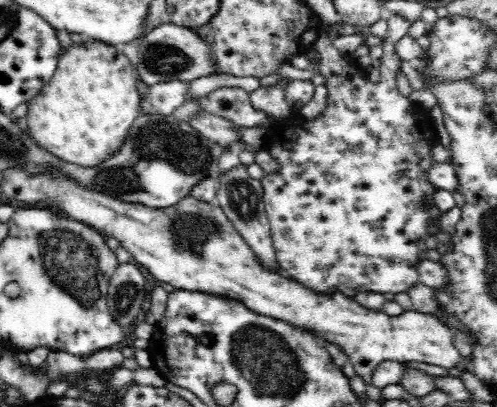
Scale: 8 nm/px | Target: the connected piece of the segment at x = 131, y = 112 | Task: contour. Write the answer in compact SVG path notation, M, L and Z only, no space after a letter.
M94 40L62 49L53 77L28 103L30 136L39 147L67 163L97 167L115 155L140 116L140 93L130 59L114 46Z

